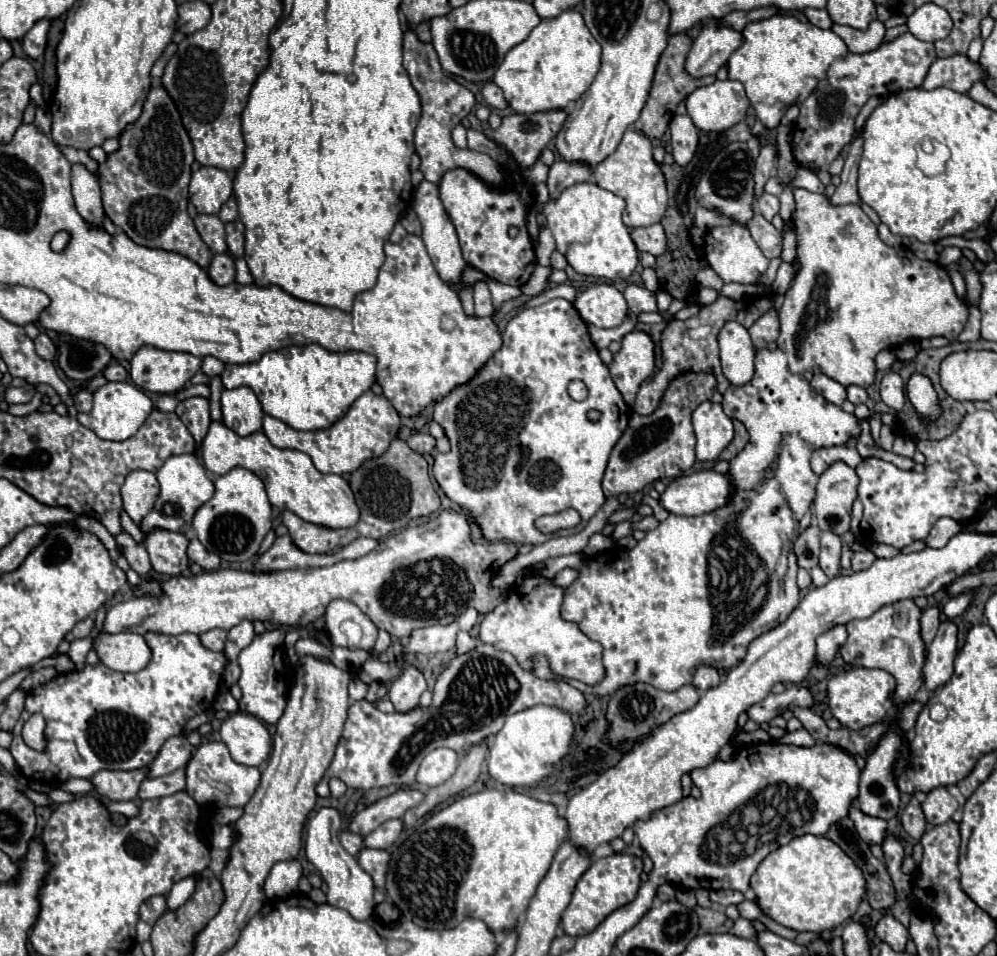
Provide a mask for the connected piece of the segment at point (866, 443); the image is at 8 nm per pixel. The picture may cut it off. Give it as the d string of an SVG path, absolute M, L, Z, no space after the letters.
M862 421L862 435L858 439L858 453L866 459L866 457L878 457L878 459L884 459L884 461L894 461L894 453L890 451L884 451L880 445L876 445L876 441L872 439L870 435L870 427L866 421Z

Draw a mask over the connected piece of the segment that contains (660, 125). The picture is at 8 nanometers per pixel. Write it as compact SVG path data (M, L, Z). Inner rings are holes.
M686 33L670 35L668 47L660 55L660 61L658 61L658 67L656 67L656 75L654 75L654 85L652 85L650 97L648 97L648 101L646 101L642 113L640 113L640 119L634 123L634 127L640 133L644 133L648 137L662 137L666 127L670 125L670 119L672 119L678 103L684 101L696 87L702 87L702 85L708 85L708 83L716 81L714 75L706 75L702 79L696 79L696 77L690 77L690 73L686 73L684 61L686 61L686 55L688 55L690 47L692 47L692 37L688 37Z

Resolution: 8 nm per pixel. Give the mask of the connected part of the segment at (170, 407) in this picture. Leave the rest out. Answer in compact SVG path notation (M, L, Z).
M162 394L159 396L155 407L162 412L174 412L180 401L172 394Z

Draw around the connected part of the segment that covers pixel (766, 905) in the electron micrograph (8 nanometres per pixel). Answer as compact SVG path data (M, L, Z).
M802 835L770 853L750 881L760 909L776 923L800 931L822 933L850 919L866 895L862 869L830 839Z

